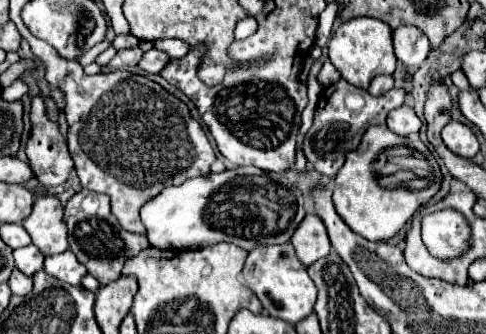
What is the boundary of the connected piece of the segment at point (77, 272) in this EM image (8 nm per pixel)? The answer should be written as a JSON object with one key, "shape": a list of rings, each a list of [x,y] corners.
{"shape":[[[71,251],[45,257],[45,271],[71,285],[79,285],[81,279],[87,275],[87,269],[77,261],[77,257]]]}

